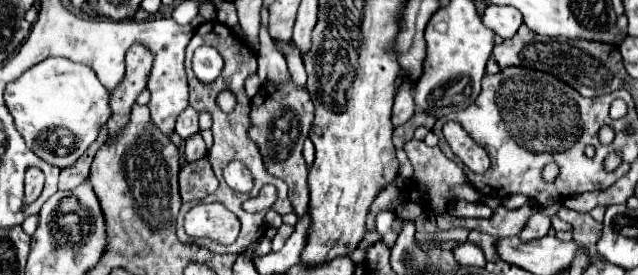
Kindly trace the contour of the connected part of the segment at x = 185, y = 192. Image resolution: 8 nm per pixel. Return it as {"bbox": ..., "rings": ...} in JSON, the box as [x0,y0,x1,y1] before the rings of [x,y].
{"bbox":[180,157,218,201],"rings":[[[206,157],[186,163],[180,169],[180,197],[182,201],[204,199],[218,189],[218,179],[212,173],[212,165]]]}

